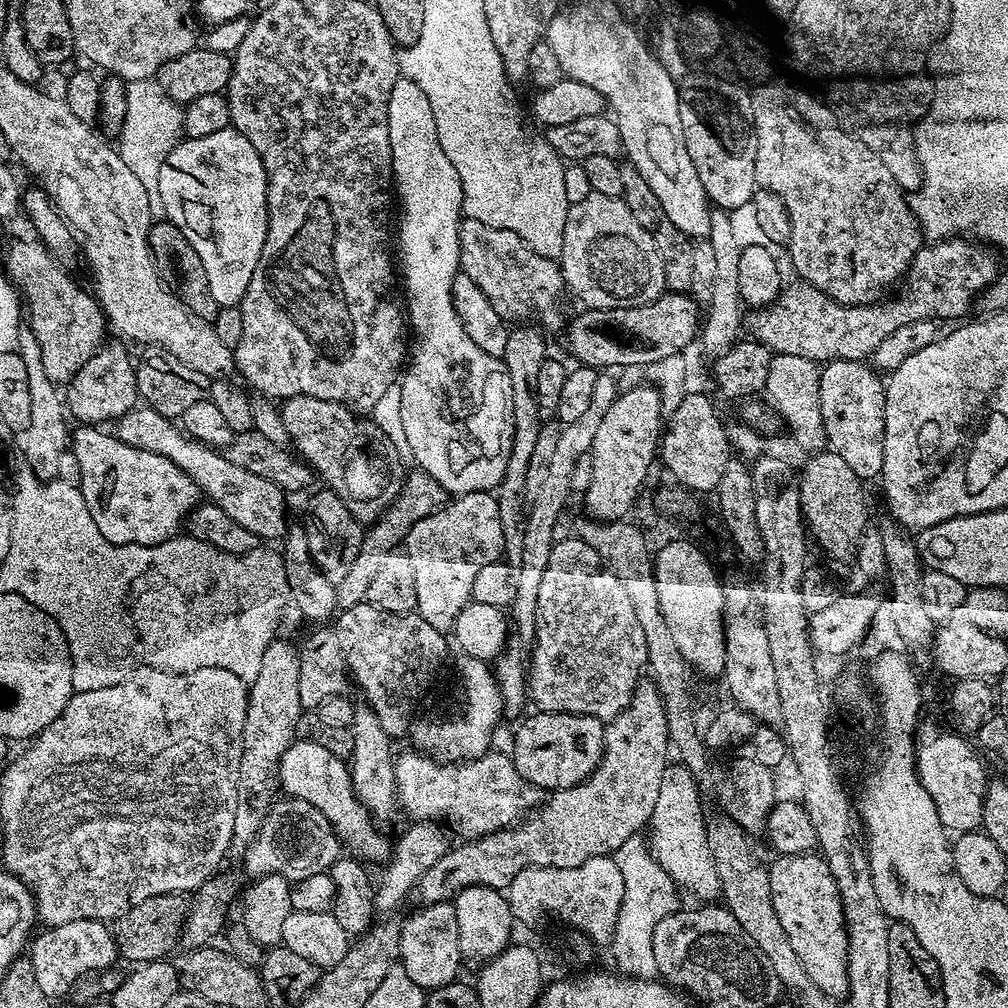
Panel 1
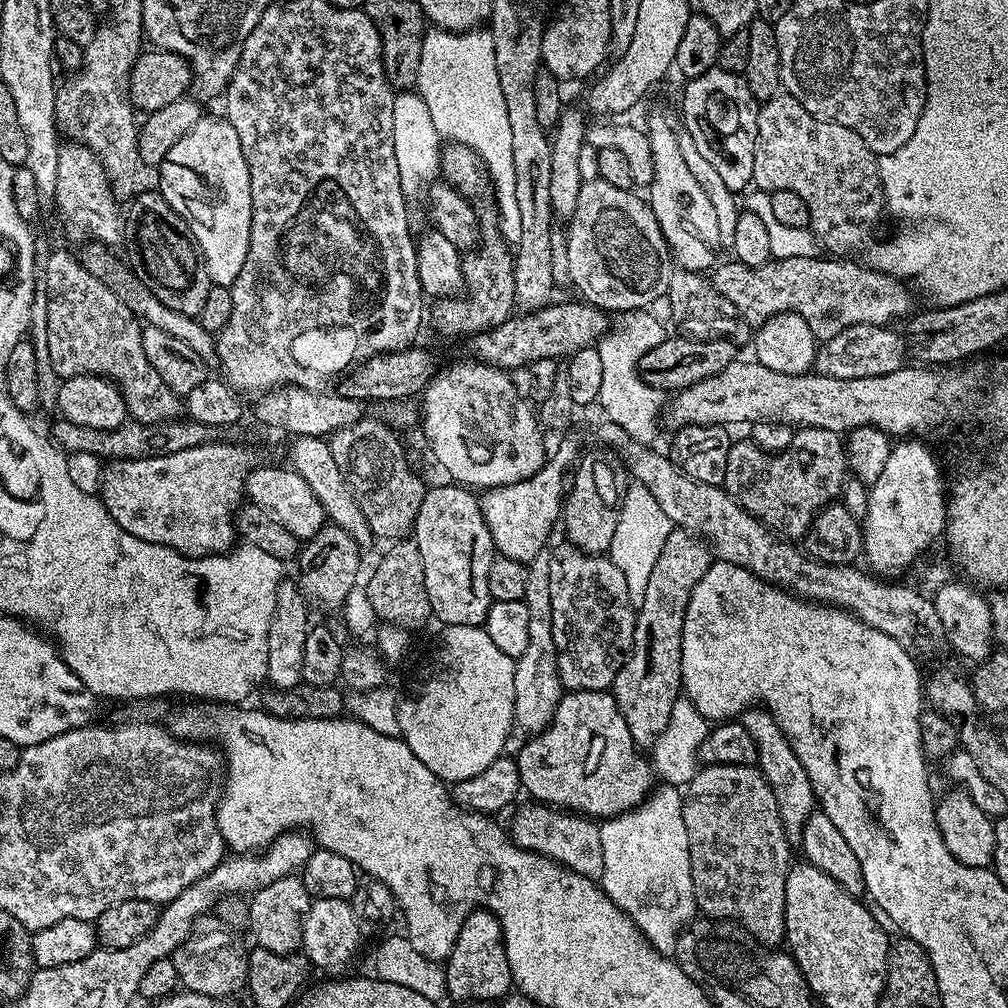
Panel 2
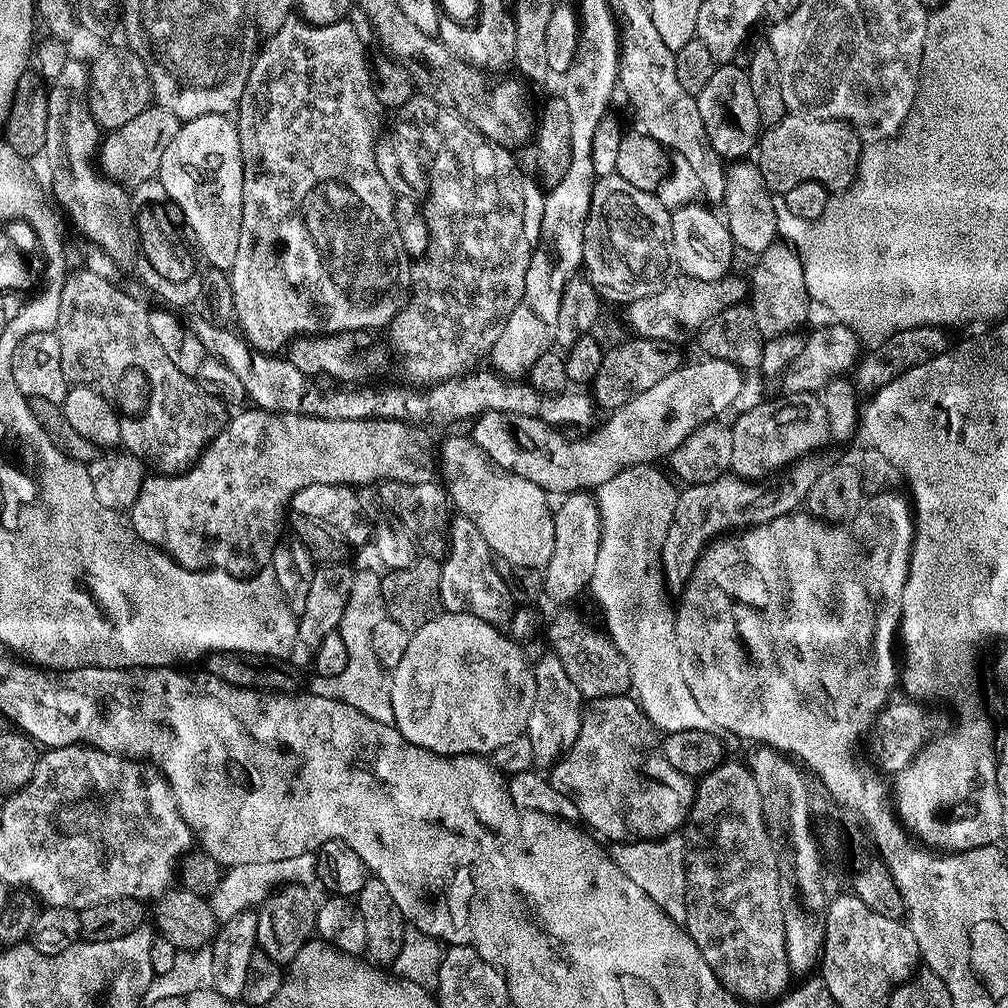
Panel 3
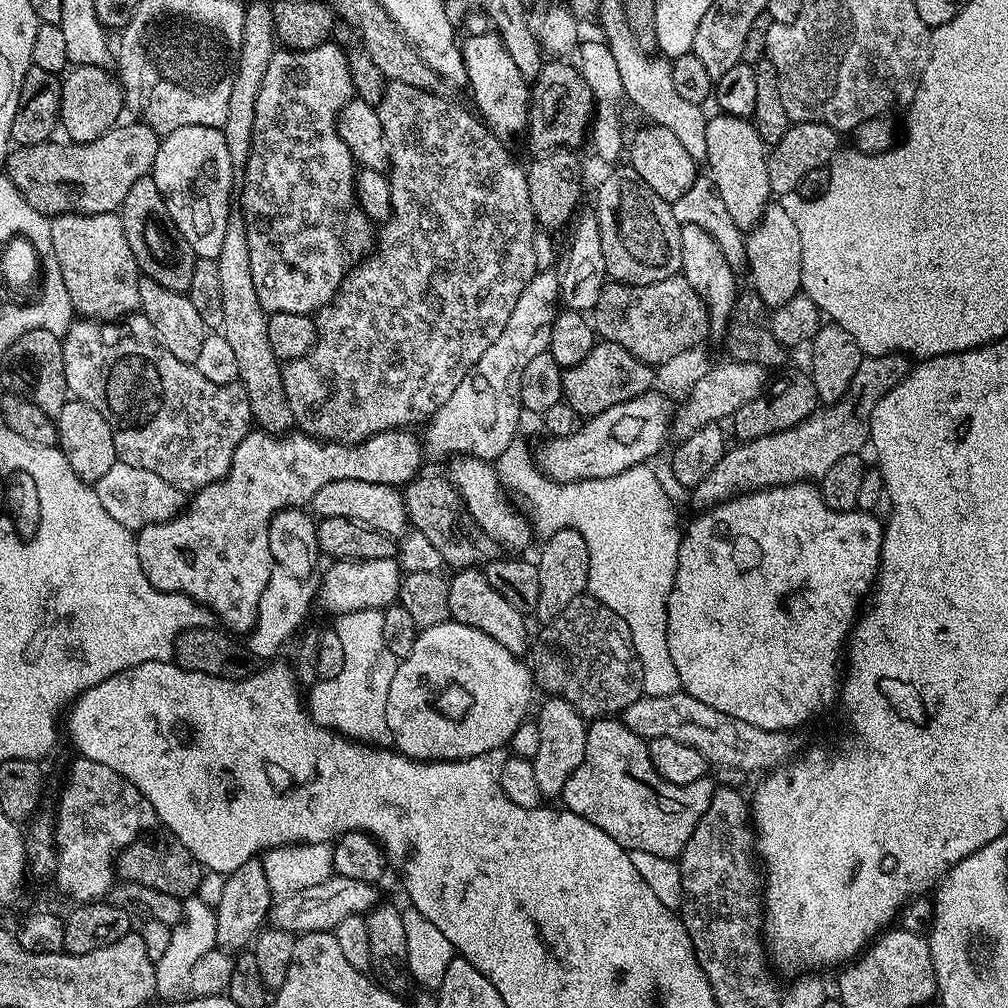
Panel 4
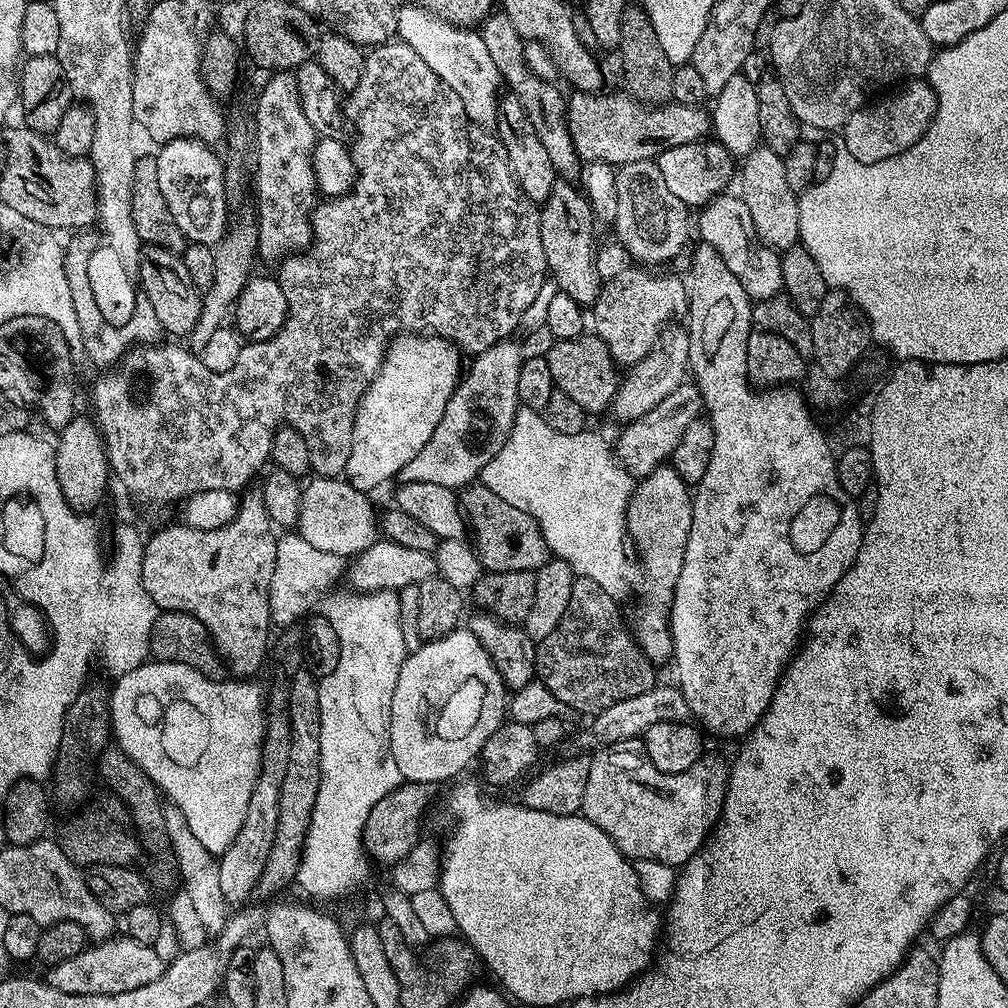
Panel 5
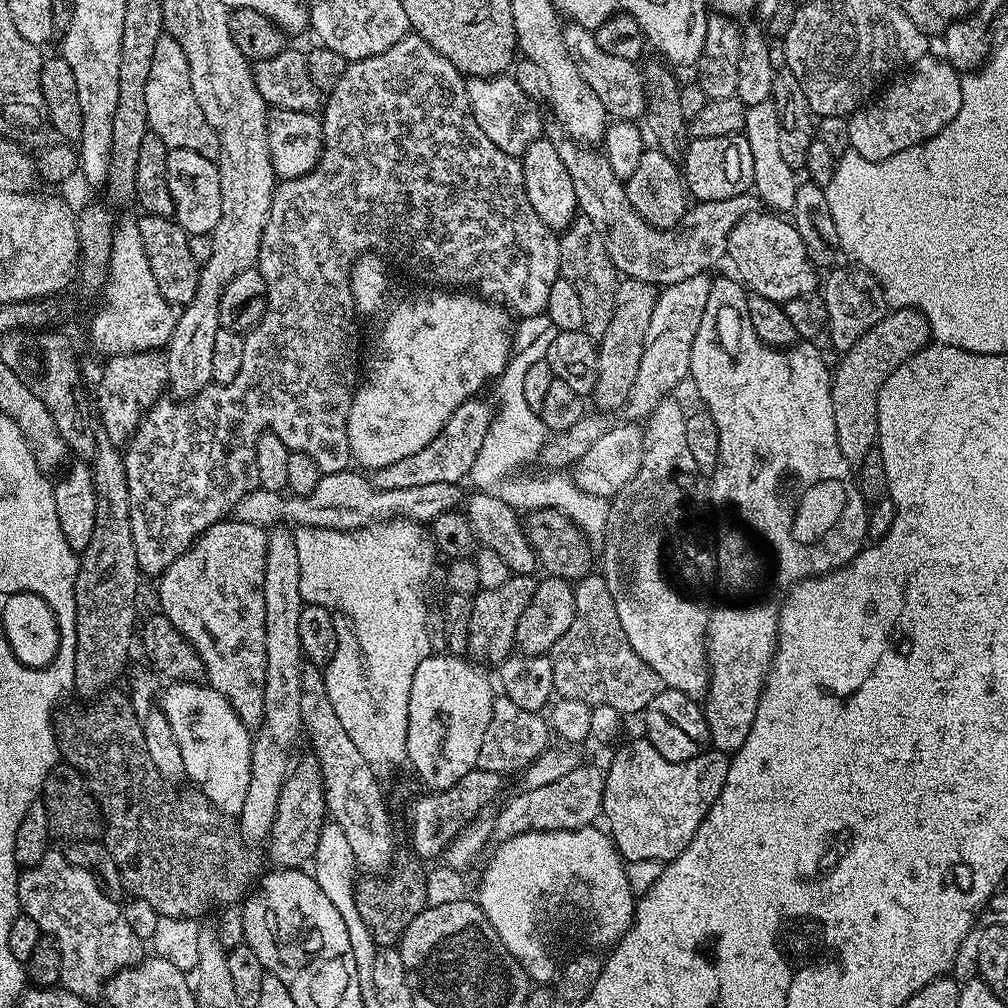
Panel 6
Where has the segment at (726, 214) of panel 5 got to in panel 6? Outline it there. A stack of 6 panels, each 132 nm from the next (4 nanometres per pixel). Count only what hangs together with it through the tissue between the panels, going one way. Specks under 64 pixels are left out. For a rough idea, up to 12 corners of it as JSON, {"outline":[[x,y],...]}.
{"outline":[[783,215],[744,216],[726,256],[749,293],[812,296],[818,272]]}

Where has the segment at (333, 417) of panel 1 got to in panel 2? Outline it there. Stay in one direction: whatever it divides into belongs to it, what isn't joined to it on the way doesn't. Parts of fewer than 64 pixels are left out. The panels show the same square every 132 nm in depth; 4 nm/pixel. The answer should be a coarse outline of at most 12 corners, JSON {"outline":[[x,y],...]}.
{"outline":[[395,429],[333,432],[334,461],[372,535],[413,531],[428,489]]}

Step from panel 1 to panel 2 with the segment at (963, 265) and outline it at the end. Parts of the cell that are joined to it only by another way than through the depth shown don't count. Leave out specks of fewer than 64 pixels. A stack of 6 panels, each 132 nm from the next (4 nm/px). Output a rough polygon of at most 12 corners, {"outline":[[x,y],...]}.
{"outline":[[852,258],[720,262],[749,325],[795,312],[820,342],[888,326],[913,293]]}

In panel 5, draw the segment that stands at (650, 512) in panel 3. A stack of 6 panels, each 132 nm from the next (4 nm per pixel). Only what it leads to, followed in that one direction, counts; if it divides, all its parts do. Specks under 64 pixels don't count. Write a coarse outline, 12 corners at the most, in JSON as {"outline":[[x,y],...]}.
{"outline":[[521,406],[478,480],[617,602],[642,569],[613,445]]}

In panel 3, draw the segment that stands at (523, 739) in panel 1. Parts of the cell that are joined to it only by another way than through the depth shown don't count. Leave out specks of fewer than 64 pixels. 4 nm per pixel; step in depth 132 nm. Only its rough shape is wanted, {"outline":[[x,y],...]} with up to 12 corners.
{"outline":[[635,699],[588,700],[550,769],[608,842],[662,840],[693,781]]}

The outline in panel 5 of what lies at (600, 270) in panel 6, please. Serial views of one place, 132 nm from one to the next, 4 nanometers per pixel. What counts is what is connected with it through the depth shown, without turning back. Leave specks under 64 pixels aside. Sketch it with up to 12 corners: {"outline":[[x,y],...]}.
{"outline":[[557,179],[539,205],[555,287],[591,306],[602,275],[588,197]]}

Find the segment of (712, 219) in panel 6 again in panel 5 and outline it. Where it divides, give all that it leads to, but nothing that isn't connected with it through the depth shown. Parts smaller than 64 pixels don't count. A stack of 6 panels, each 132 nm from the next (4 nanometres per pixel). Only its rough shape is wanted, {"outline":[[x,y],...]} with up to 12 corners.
{"outline":[[503,10],[478,31],[501,81],[520,98],[557,173],[582,161],[565,93],[530,70],[525,39]]}

